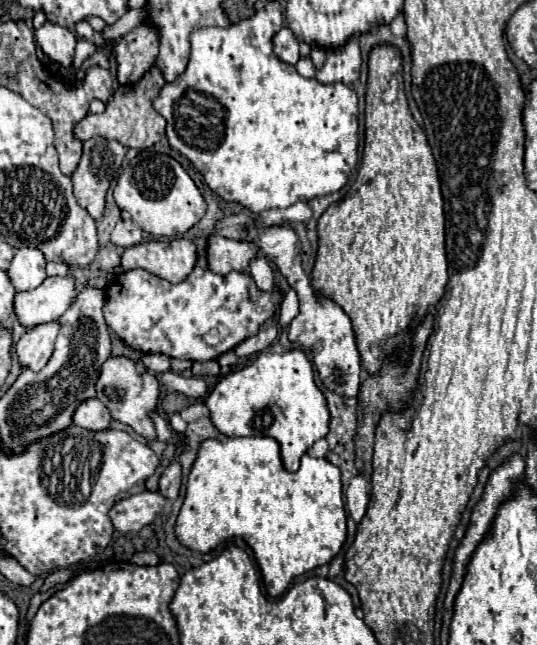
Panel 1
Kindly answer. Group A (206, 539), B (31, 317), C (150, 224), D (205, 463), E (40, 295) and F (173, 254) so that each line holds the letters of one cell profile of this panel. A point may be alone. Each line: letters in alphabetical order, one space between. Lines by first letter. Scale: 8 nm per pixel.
A D
B E
C
F

